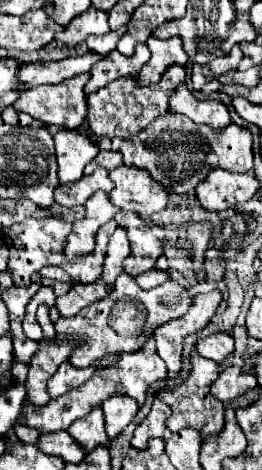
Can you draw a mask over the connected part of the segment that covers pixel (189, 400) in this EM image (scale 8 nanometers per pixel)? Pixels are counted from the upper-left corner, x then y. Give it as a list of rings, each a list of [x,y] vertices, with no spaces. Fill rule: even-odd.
[[[194,351],[192,353],[192,371],[190,371],[188,379],[182,385],[174,387],[172,391],[162,389],[158,393],[158,399],[162,399],[172,409],[172,415],[166,421],[166,427],[170,431],[180,431],[180,429],[190,427],[190,429],[196,429],[202,435],[218,435],[224,429],[224,405],[214,395],[210,395],[210,385],[218,379],[218,373],[220,373],[218,363],[204,359],[202,355],[198,355]]]

